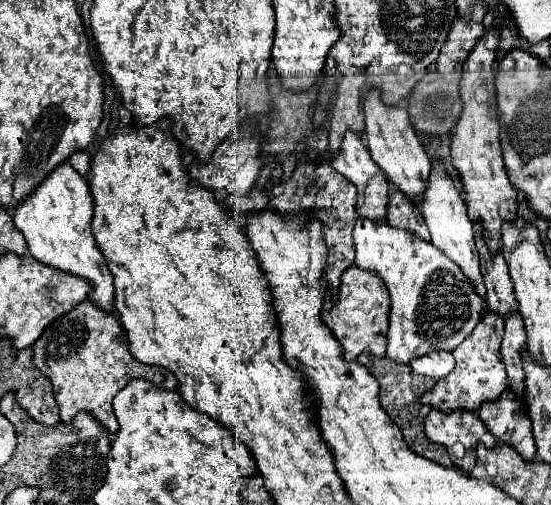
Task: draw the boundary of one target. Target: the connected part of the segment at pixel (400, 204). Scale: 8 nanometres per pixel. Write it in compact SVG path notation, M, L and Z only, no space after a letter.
M400 191L390 193L388 225L398 227L398 229L408 229L414 235L418 235L422 241L430 241L430 233L420 209L414 203L410 203L406 197L402 197Z

